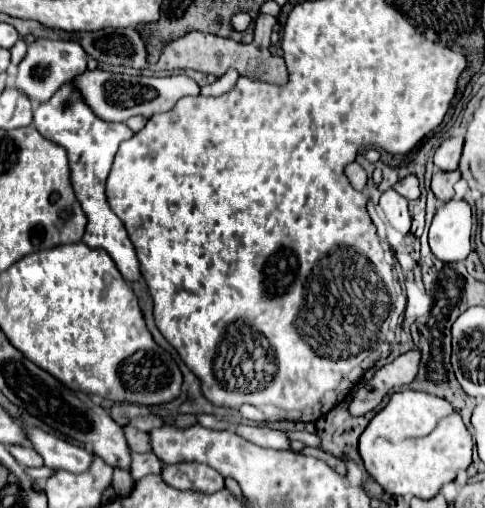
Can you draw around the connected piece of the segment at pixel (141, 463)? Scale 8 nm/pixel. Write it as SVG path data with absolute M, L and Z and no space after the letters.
M131 453L130 473L135 481L150 474L161 474L161 465L153 453Z

